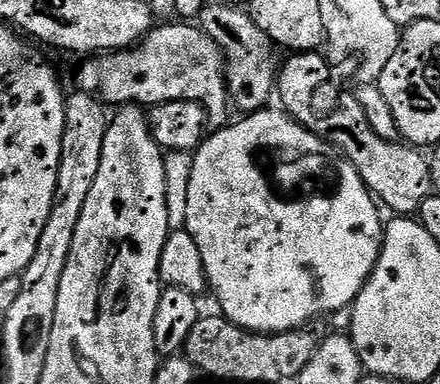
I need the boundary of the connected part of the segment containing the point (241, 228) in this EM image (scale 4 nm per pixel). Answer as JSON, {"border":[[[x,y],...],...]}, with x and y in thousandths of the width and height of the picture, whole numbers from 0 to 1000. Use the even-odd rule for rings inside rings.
{"border":[[[648,286],[593,289],[561,297],[550,313],[552,320],[525,318],[511,331],[493,333],[484,346],[470,349],[461,359],[450,391],[439,396],[441,427],[436,430],[436,471],[427,479],[427,555],[423,557],[420,599],[445,628],[445,648],[455,648],[455,669],[464,680],[464,711],[475,755],[486,755],[486,768],[495,776],[502,818],[541,852],[552,852],[559,862],[582,862],[600,872],[630,872],[636,862],[668,862],[675,852],[693,852],[720,820],[748,823],[752,813],[802,792],[805,776],[823,760],[855,680],[868,656],[868,615],[873,609],[870,552],[855,526],[841,495],[827,482],[809,430],[791,419],[775,393],[766,393],[752,372],[730,362],[725,352],[714,352],[691,326],[682,326],[661,299],[652,299]],[[609,393],[614,417],[636,424],[641,440],[632,451],[632,466],[641,474],[641,487],[659,508],[695,508],[689,518],[648,518],[641,508],[623,500],[623,487],[614,479],[614,456],[623,435],[614,424],[602,424],[595,411]]]}

